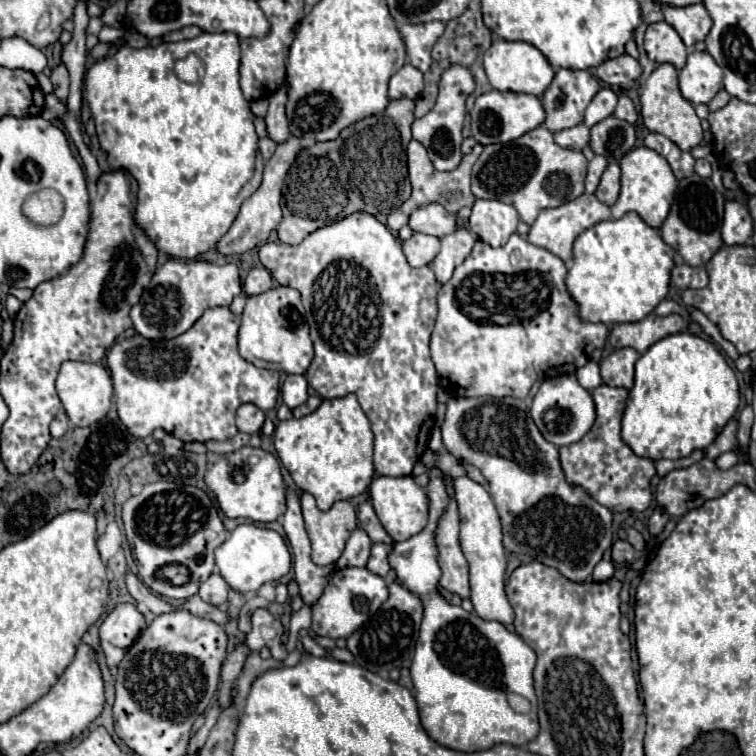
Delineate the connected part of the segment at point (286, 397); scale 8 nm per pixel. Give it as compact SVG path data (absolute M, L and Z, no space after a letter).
M287 376L285 378L285 384L281 388L281 396L283 396L283 402L289 406L289 408L297 408L301 404L307 402L307 380L305 376Z

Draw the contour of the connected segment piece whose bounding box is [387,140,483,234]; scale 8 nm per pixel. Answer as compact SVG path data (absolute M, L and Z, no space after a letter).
M411 140L409 148L407 148L407 168L409 168L409 180L411 180L411 186L413 186L413 194L411 194L411 198L409 198L399 210L395 210L395 212L387 218L387 226L391 228L391 232L397 234L397 230L407 224L407 216L411 214L411 210L417 208L417 206L429 204L429 202L439 202L439 204L443 204L451 214L457 214L459 208L463 208L463 206L473 206L475 196L473 196L473 192L471 192L471 168L473 168L473 164L477 162L477 156L479 156L481 152L483 152L483 146L477 144L467 156L463 156L461 164L459 164L455 170L451 170L451 172L437 172L437 170L433 168L429 156L427 156L425 146L419 144L417 140Z

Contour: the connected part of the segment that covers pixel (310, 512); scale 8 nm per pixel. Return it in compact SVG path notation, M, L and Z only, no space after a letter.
M307 492L301 494L301 508L305 518L305 530L311 540L311 560L317 566L327 566L339 560L345 542L351 534L349 528L357 528L357 514L349 500L335 502L327 512L315 506L315 498Z

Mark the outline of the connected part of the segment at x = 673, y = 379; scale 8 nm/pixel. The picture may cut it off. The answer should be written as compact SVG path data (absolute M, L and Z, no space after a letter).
M689 332L667 336L653 344L635 362L635 386L629 390L627 408L621 420L621 438L637 456L649 458L653 462L661 458L685 458L695 450L707 448L717 438L719 430L723 430L725 424L735 416L739 396L741 394L735 372L711 340L703 340L703 336Z

